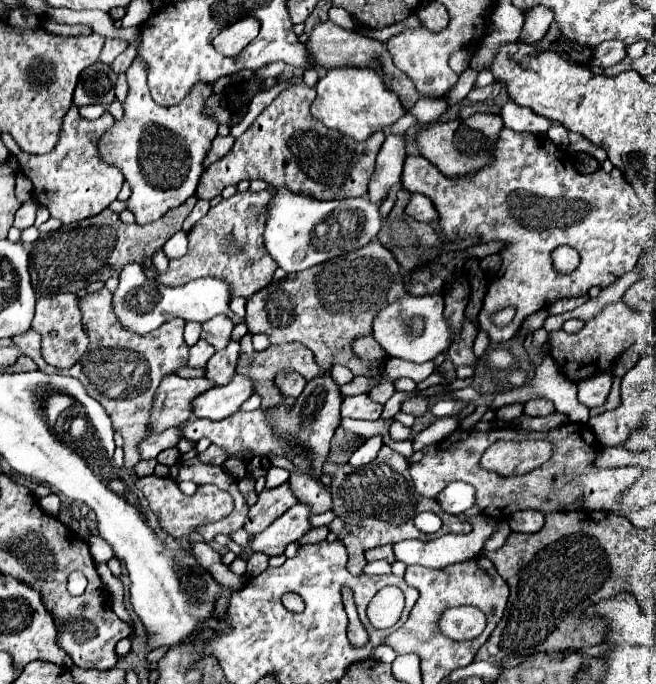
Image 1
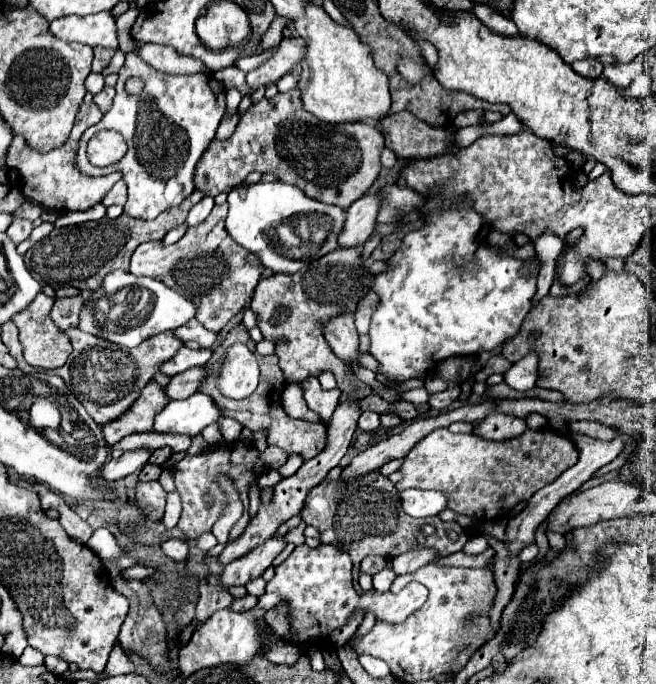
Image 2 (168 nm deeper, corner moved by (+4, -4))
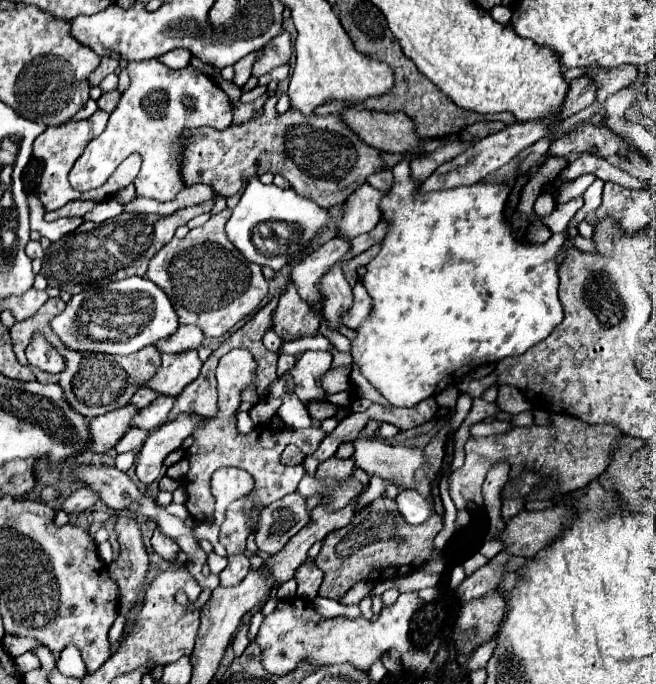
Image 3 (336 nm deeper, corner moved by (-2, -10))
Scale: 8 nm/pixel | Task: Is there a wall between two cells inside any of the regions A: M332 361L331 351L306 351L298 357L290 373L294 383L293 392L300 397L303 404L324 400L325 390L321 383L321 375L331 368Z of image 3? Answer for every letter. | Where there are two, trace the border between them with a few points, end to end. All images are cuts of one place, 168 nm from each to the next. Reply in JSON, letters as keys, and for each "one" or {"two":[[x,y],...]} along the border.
{"A":"one"}

